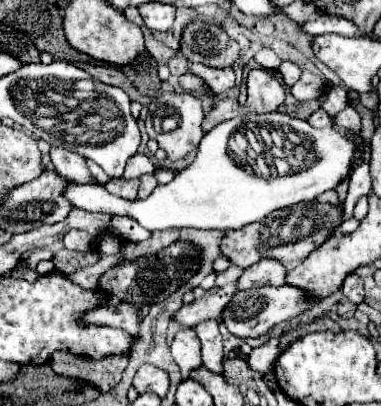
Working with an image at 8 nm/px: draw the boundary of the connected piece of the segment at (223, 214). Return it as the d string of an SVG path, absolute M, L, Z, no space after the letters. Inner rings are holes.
M268 113L268 115L244 115L216 125L204 135L198 147L194 163L178 171L174 179L166 185L158 185L142 201L126 201L122 197L110 195L104 185L78 185L68 183L62 195L70 201L72 207L90 211L90 213L108 213L108 215L130 215L148 231L166 231L166 229L242 229L254 221L262 221L276 209L296 205L300 201L314 201L320 193L334 189L352 169L354 149L362 143L356 135L350 139L342 137L332 127L314 129L306 121L290 117L286 113ZM256 123L270 123L270 151L266 145L266 131L260 131ZM240 133L246 137L246 147L240 149L238 165L230 157L230 141ZM276 157L294 157L294 173L276 175L274 159ZM254 169L270 169L268 175L256 175Z

